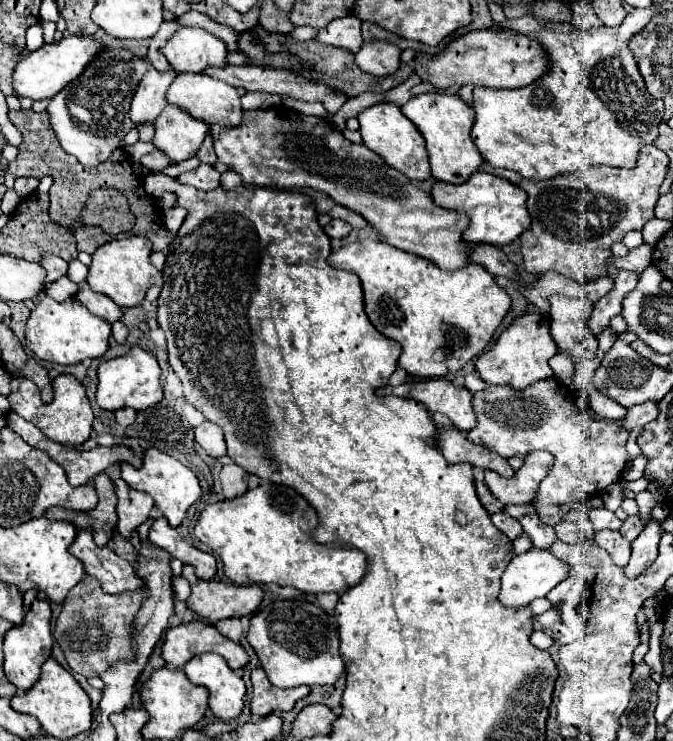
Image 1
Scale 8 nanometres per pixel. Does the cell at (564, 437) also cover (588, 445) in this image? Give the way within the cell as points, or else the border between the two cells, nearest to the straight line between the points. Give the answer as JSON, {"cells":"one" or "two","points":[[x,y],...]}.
{"cells":"one","points":[[576,443]]}

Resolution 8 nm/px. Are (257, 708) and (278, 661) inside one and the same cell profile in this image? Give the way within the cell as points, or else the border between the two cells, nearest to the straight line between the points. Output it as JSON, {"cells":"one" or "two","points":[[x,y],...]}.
{"cells":"two","points":[[260,666],[266,672],[272,685],[276,687],[293,689],[294,687],[308,686],[311,688]]}

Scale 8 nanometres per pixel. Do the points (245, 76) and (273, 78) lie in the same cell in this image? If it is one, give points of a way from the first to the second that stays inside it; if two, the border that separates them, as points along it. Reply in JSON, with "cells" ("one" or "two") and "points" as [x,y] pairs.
{"cells":"one","points":[[259,78]]}

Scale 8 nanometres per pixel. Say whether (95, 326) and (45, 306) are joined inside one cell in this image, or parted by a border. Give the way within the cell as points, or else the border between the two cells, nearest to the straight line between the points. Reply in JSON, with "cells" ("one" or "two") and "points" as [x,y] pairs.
{"cells":"one","points":[[60,311]]}

